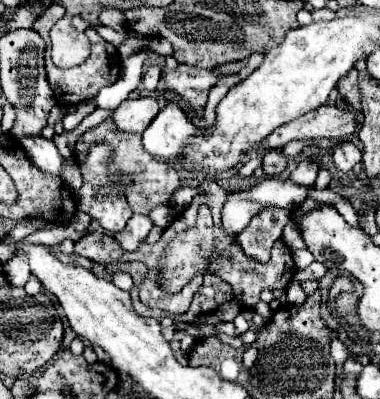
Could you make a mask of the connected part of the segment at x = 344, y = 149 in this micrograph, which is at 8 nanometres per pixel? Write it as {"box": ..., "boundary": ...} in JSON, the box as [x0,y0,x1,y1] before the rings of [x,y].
{"box":[334,143,362,173],"boundary":[[[342,143],[334,149],[334,165],[344,173],[348,173],[360,161],[362,161],[362,151],[352,143]]]}

